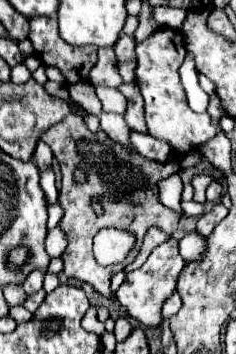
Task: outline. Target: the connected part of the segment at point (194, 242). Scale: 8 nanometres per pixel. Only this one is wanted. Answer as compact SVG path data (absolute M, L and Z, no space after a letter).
M193 230L179 241L178 247L185 260L201 260L206 251L206 238L198 236L196 230Z

